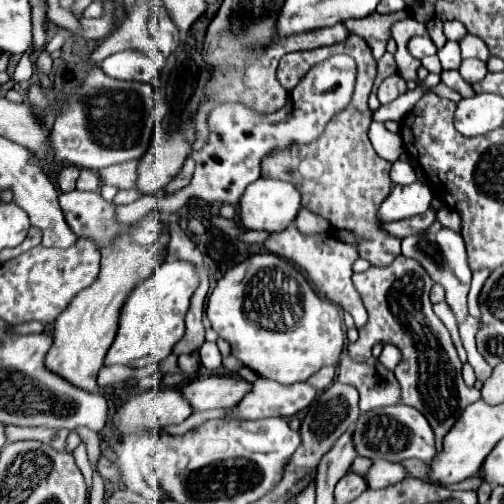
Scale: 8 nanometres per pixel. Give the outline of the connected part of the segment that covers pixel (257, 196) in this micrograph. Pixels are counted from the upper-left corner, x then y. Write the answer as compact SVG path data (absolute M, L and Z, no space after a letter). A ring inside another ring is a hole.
M257 179L241 195L239 221L245 229L277 233L277 231L283 231L289 223L295 221L299 209L301 209L301 195L291 183L275 181L275 179Z

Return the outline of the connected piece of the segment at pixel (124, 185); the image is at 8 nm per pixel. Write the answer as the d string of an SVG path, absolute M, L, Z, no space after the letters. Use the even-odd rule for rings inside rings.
M125 161L117 163L105 169L97 171L101 181L105 185L113 185L117 189L133 189L135 187L135 173L137 173L137 161Z

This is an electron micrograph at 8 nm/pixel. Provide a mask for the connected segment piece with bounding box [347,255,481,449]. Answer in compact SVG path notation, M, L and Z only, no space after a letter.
M397 255L393 263L385 267L371 265L365 273L355 273L353 285L363 299L369 319L359 329L359 339L347 345L349 357L363 363L369 359L369 347L377 341L397 345L403 353L403 361L395 371L401 385L401 403L415 407L425 415L433 427L437 449L441 449L441 441L449 427L461 417L461 411L467 405L481 399L481 393L475 387L465 385L461 377L461 361L451 335L431 309L429 291L433 287L433 279L417 259Z

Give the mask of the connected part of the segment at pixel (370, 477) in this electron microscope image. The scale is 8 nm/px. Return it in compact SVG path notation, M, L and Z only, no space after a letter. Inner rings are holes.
M377 459L371 463L371 467L365 473L365 481L369 489L383 489L387 485L399 483L401 479L405 479L407 471L401 463L389 463L385 459Z

